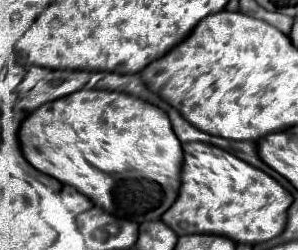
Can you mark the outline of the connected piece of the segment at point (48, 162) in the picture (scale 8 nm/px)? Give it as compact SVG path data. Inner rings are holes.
M81 90L31 112L19 128L25 160L73 186L117 220L159 220L179 192L183 150L167 114L125 92Z

